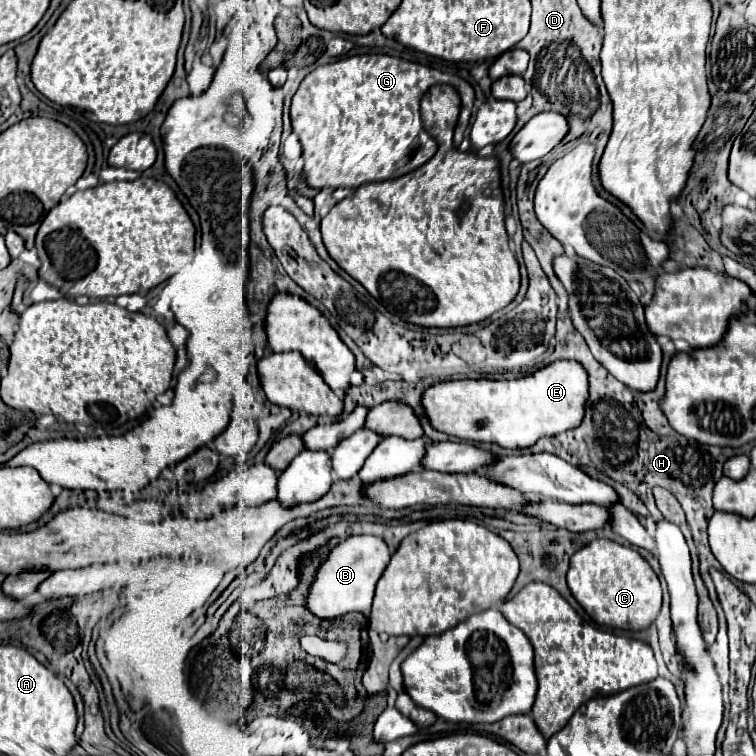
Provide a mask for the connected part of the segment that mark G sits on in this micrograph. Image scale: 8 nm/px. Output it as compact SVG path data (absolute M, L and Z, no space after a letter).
M356 55L314 69L290 107L292 129L304 149L306 183L314 189L358 189L364 183L396 179L426 163L438 147L422 127L420 99L434 83L454 83L460 93L462 109L454 129L454 145L460 145L474 105L468 81L388 55Z

